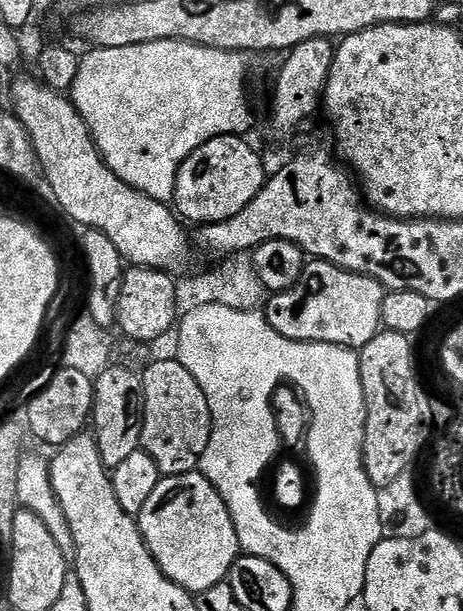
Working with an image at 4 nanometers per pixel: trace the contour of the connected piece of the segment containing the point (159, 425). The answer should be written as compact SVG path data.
M154 359L141 374L144 407L142 408L141 452L152 455L162 477L195 472L214 430L208 399L198 380L181 361Z

